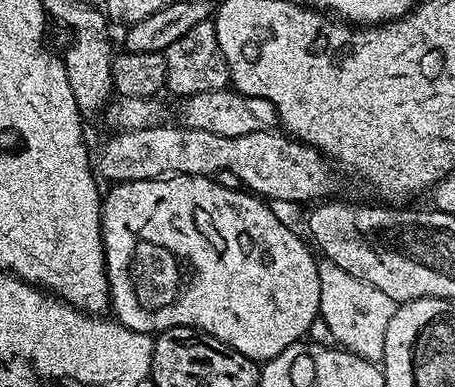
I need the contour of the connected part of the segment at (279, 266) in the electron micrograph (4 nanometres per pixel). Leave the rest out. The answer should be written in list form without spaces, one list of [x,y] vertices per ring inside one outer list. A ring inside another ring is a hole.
[[[169,175],[149,181],[117,183],[110,190],[108,195],[106,192],[102,196],[103,216],[99,223],[103,226],[103,256],[107,262],[107,281],[111,286],[109,307],[112,312],[115,310],[114,318],[121,325],[146,335],[167,331],[171,327],[195,327],[207,335],[217,337],[217,341],[237,349],[237,353],[245,353],[245,357],[266,361],[289,349],[289,345],[300,342],[306,336],[313,319],[320,316],[316,256],[304,240],[299,239],[277,221],[277,217],[260,196],[246,189],[225,189],[225,185],[217,185],[214,178],[205,175]]]

